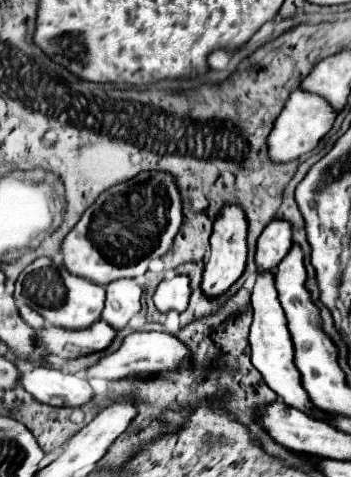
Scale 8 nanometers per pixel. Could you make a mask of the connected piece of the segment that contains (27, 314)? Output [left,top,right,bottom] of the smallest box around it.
[20,307,44,329]

